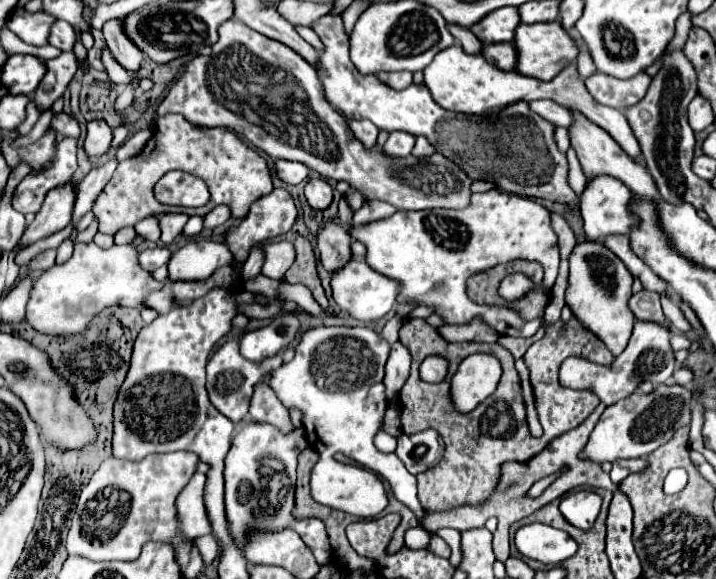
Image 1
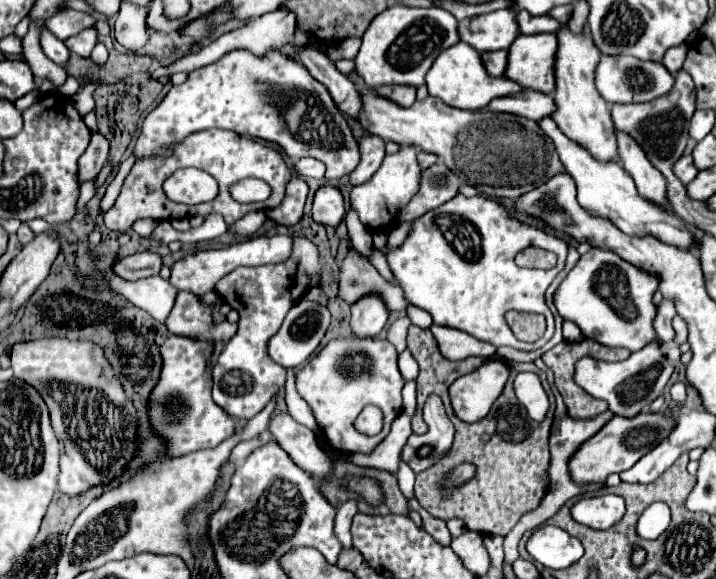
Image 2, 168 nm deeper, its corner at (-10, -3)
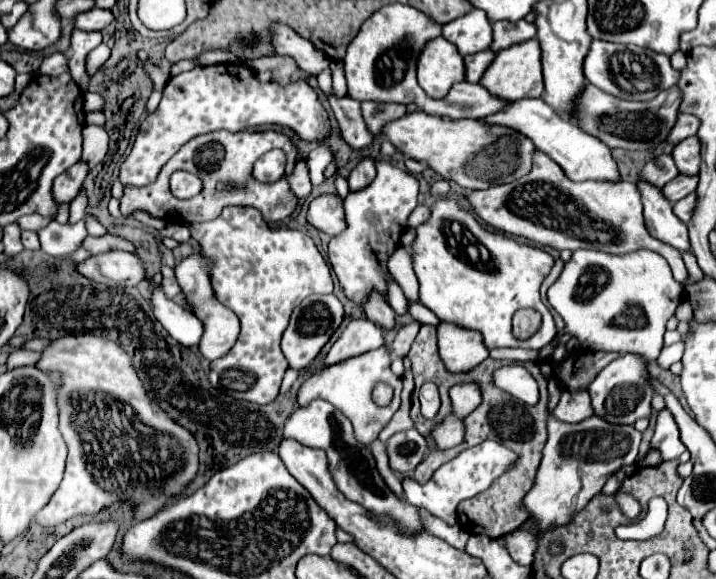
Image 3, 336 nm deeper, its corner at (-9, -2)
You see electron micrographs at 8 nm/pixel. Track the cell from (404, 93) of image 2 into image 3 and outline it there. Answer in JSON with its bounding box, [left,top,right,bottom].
[361,101,405,135]

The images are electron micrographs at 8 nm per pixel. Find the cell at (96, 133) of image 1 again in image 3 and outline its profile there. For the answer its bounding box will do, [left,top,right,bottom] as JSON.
[53,163,87,205]

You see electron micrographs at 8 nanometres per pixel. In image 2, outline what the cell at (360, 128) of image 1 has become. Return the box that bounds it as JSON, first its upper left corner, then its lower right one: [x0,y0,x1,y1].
[350,134,384,186]

